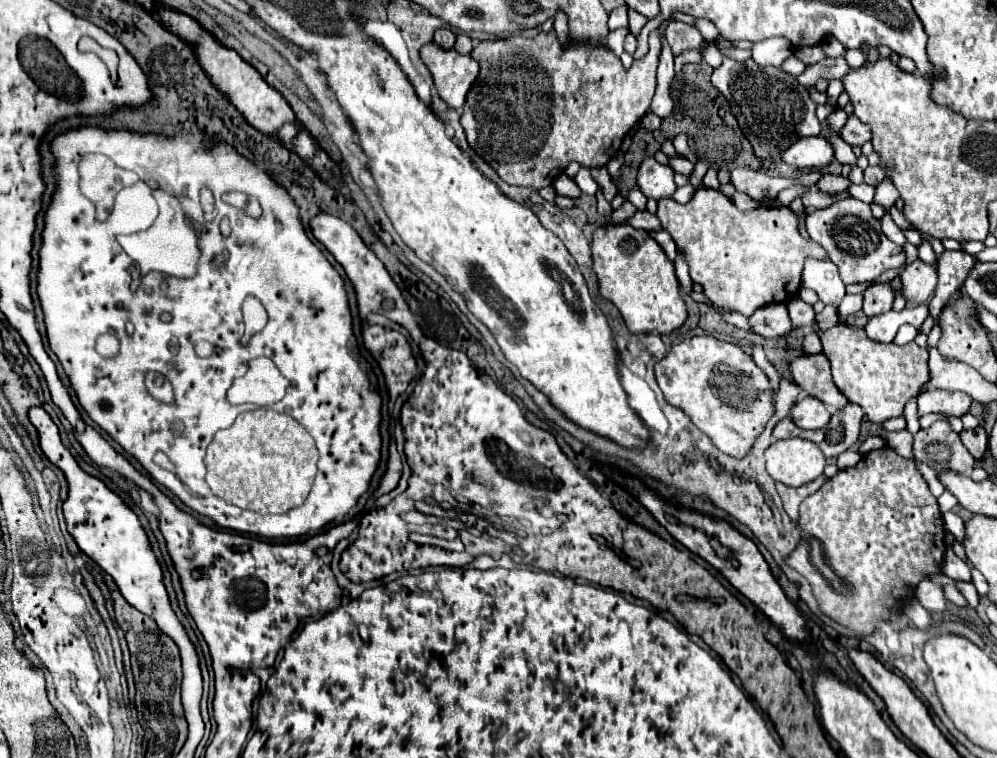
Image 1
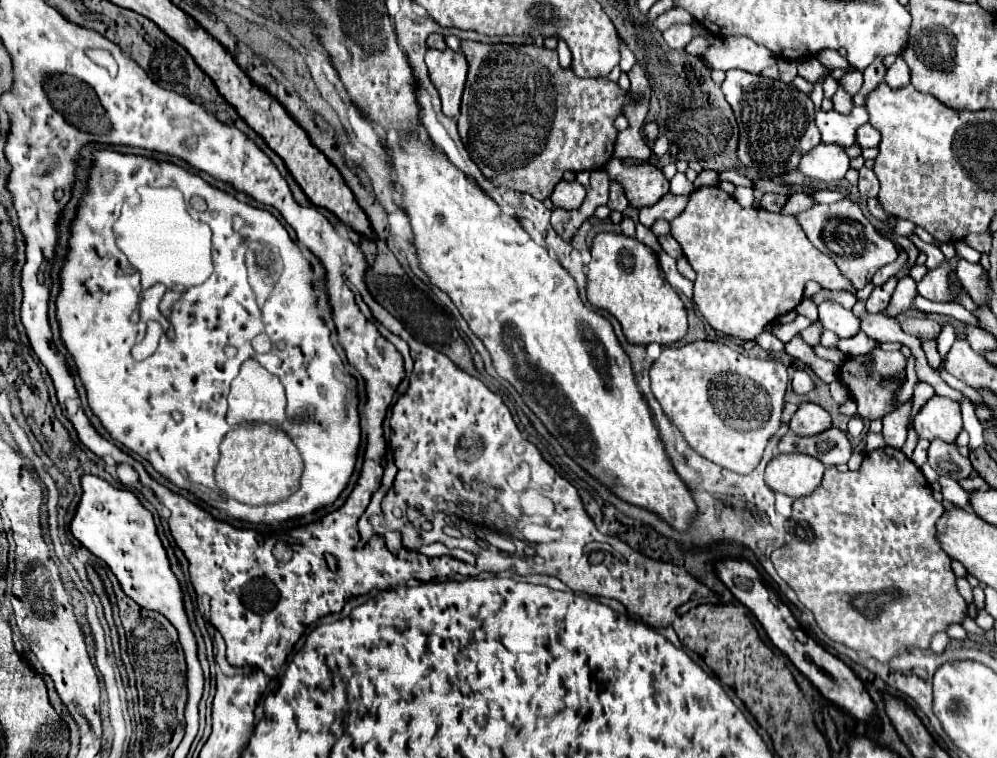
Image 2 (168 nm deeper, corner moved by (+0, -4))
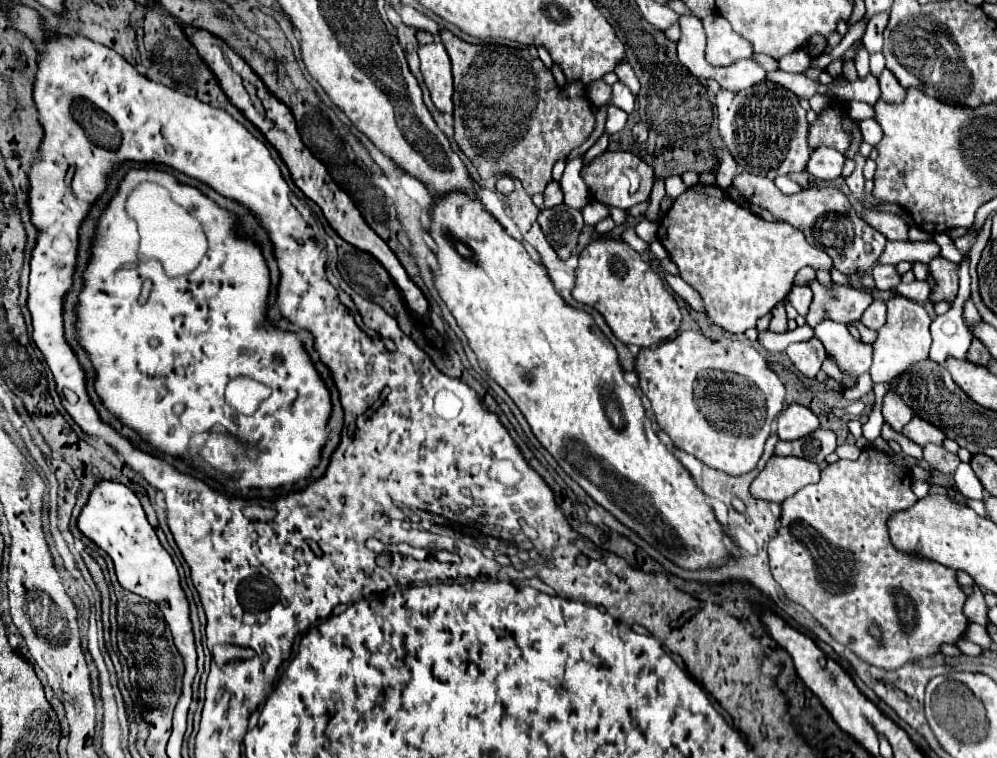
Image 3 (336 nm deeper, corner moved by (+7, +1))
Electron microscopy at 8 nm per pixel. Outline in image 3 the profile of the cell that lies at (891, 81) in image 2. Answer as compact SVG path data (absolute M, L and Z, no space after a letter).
M883 70L879 76L879 86L881 86L881 100L885 102L901 102L905 98L905 88L893 78L891 70Z

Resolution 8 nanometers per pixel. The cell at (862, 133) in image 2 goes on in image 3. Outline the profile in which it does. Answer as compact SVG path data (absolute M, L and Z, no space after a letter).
M867 118L867 120L859 120L859 130L863 136L863 142L875 146L881 138L883 138L883 130L881 126L877 126L875 118Z

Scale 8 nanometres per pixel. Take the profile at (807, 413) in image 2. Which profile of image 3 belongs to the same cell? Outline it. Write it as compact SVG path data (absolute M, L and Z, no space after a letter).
M791 404L777 418L777 434L781 440L797 440L819 428L819 418L803 404Z

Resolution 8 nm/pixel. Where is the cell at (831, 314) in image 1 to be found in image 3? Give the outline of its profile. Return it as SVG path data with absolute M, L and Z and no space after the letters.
M779 304L777 310L773 310L771 314L773 314L773 320L771 320L769 330L771 332L787 332L787 314L785 314L783 304Z

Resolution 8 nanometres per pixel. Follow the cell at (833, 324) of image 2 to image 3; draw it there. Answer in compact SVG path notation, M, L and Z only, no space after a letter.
M823 318L815 326L815 336L823 342L827 354L831 354L837 360L841 370L853 372L857 376L869 370L873 358L873 350L871 350L873 346L855 340L849 334L847 325L833 322L831 318Z

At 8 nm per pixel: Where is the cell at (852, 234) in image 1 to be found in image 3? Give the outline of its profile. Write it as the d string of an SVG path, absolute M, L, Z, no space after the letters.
M741 172L733 186L749 200L749 204L757 204L767 208L777 220L789 222L791 226L799 228L807 242L825 250L835 268L839 272L843 272L845 276L851 274L865 274L869 272L869 268L873 268L879 260L879 256L885 250L887 238L879 232L873 230L867 222L863 222L861 216L857 216L857 212L853 210L849 198L837 190L837 188L805 188L799 194L793 196L785 196L779 192L779 188L773 184L773 180L765 178L765 176L753 176L747 172Z

